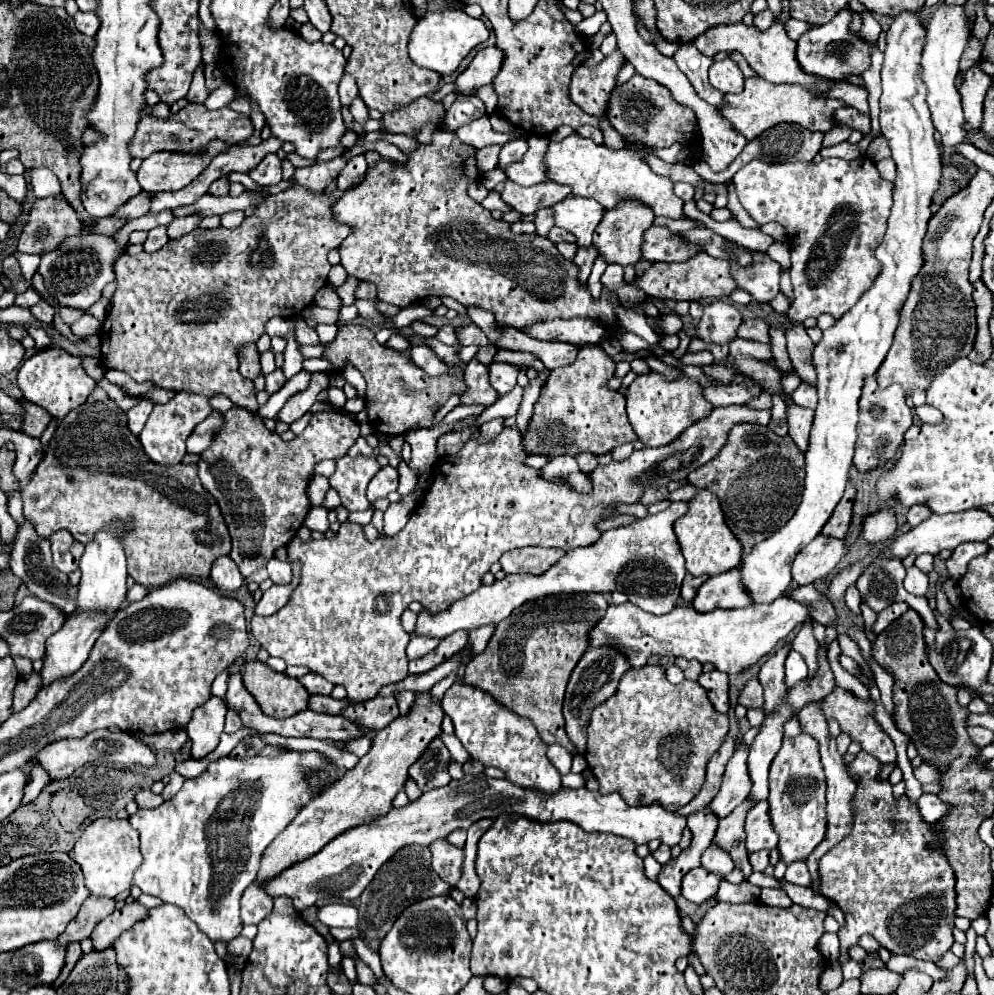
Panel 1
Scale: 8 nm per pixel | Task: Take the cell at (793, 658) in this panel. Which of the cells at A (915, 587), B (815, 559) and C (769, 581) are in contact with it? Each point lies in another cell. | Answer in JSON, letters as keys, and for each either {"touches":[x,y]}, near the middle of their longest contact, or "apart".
{"A":"apart","B":"apart","C":"apart"}

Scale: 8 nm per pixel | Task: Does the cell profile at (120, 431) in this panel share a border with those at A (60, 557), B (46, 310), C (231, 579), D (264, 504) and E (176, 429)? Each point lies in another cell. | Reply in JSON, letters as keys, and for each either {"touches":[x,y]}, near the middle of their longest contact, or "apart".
{"A":{"touches":[70,533]},"B":"apart","C":{"touches":[213,561]},"D":{"touches":[218,507]},"E":{"touches":[152,459]}}

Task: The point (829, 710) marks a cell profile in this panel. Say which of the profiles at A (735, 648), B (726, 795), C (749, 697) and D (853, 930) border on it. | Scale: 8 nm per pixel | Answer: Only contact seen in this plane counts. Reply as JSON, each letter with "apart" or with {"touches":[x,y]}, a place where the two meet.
{"A":"apart","B":"apart","C":"apart","D":{"touches":[873,756]}}

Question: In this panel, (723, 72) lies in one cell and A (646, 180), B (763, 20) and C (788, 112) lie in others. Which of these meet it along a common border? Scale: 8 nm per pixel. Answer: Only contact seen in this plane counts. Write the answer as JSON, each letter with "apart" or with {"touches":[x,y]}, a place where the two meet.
{"A":"apart","B":"apart","C":{"touches":[737,93]}}

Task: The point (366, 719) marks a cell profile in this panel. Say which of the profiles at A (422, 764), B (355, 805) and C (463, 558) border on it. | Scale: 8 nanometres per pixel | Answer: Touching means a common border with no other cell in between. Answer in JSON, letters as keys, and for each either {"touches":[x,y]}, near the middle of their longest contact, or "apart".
{"A":"apart","B":{"touches":[387,725]},"C":{"touches":[366,700]}}

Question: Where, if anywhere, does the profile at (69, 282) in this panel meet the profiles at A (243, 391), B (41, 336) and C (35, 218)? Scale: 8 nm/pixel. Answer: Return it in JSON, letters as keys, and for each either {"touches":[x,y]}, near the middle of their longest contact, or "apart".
{"A":{"touches":[113,264]},"B":"apart","C":{"touches":[62,243]}}

